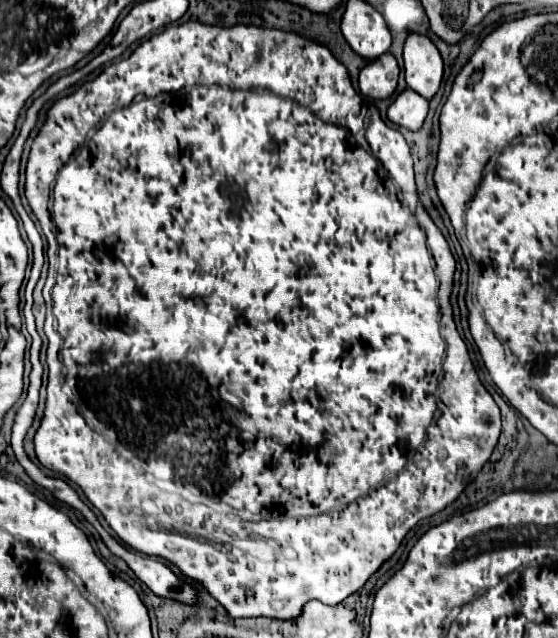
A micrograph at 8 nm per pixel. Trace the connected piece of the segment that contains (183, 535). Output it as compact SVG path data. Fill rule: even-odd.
M190 21L184 25L168 27L168 29L160 31L158 35L154 35L152 39L140 43L126 61L106 67L96 79L84 83L72 95L66 95L52 105L38 137L32 143L32 149L30 149L30 157L28 157L28 165L26 165L24 195L28 199L30 209L34 211L48 243L56 241L55 245L58 245L57 251L49 251L48 248L46 251L49 267L42 296L46 304L44 332L50 339L46 359L49 375L46 409L44 409L42 423L34 437L36 455L38 455L40 463L44 467L48 467L50 471L66 475L74 483L78 483L82 487L84 495L90 499L90 503L96 509L100 509L100 513L104 515L108 525L118 533L118 537L126 545L130 545L132 549L136 549L144 555L168 559L170 563L174 563L186 579L196 581L202 587L206 587L206 591L218 603L224 605L224 609L230 613L230 617L234 617L234 619L238 619L238 617L296 619L302 613L304 603L308 603L310 599L318 599L324 605L338 605L342 599L356 593L368 581L368 577L388 557L394 555L394 551L398 549L404 535L420 519L426 519L426 517L442 511L452 501L456 501L456 497L464 491L464 487L476 477L476 473L482 469L482 465L490 459L490 455L498 443L498 435L500 435L500 409L494 403L492 395L480 383L478 373L468 355L466 344L454 323L450 304L452 281L454 281L454 271L456 271L454 257L443 234L440 233L440 229L419 201L417 187L414 185L412 157L410 157L410 149L408 149L404 137L400 135L400 131L388 127L380 119L378 109L366 97L360 97L352 89L346 67L340 61L336 61L336 57L324 45L312 43L296 33L260 29L260 27L250 27L250 25L216 27L216 25L204 25L204 23ZM236 89L270 89L270 93L236 91ZM346 129L350 129L350 133L366 133L366 141L370 141L370 151L362 149ZM62 363L66 365L66 387L70 391L68 393L70 399L66 399L66 393L62 393ZM172 425L182 427L182 429L174 429L174 437L166 437L166 433L170 433Z

